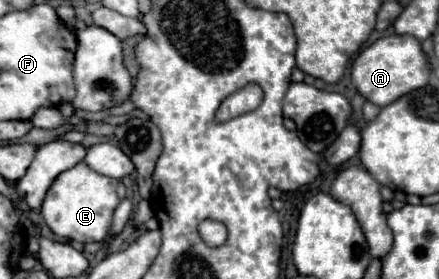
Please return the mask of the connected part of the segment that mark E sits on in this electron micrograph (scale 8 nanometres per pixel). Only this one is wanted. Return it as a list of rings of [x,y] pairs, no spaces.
[[[78,163],[72,169],[62,171],[54,183],[50,185],[44,203],[42,203],[42,217],[46,225],[54,231],[58,237],[68,237],[80,243],[90,243],[90,241],[104,241],[106,231],[112,219],[112,213],[116,205],[120,203],[116,195],[116,179],[98,175],[92,171],[86,163]]]

